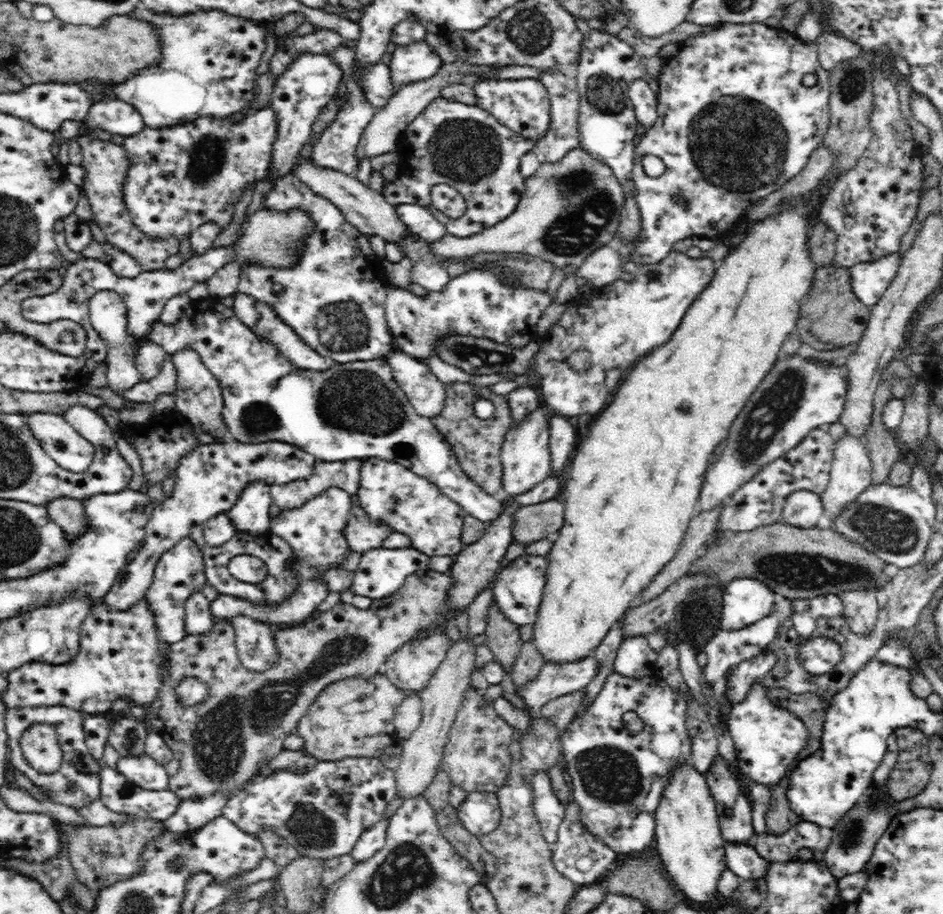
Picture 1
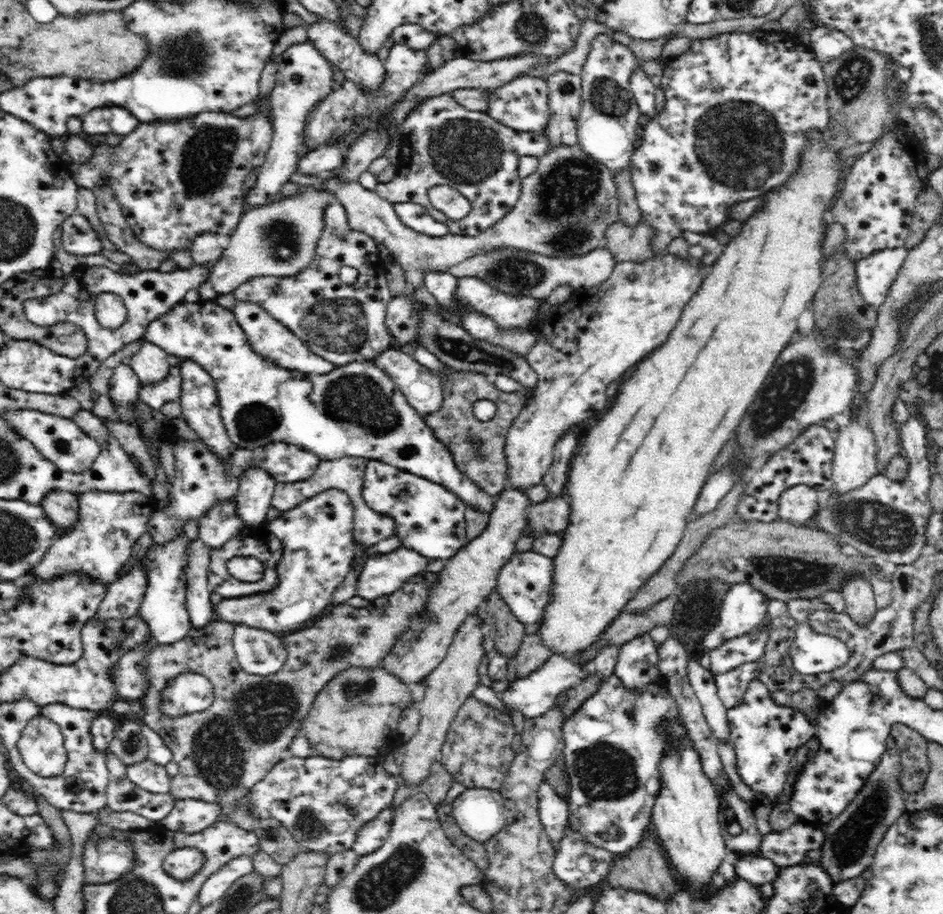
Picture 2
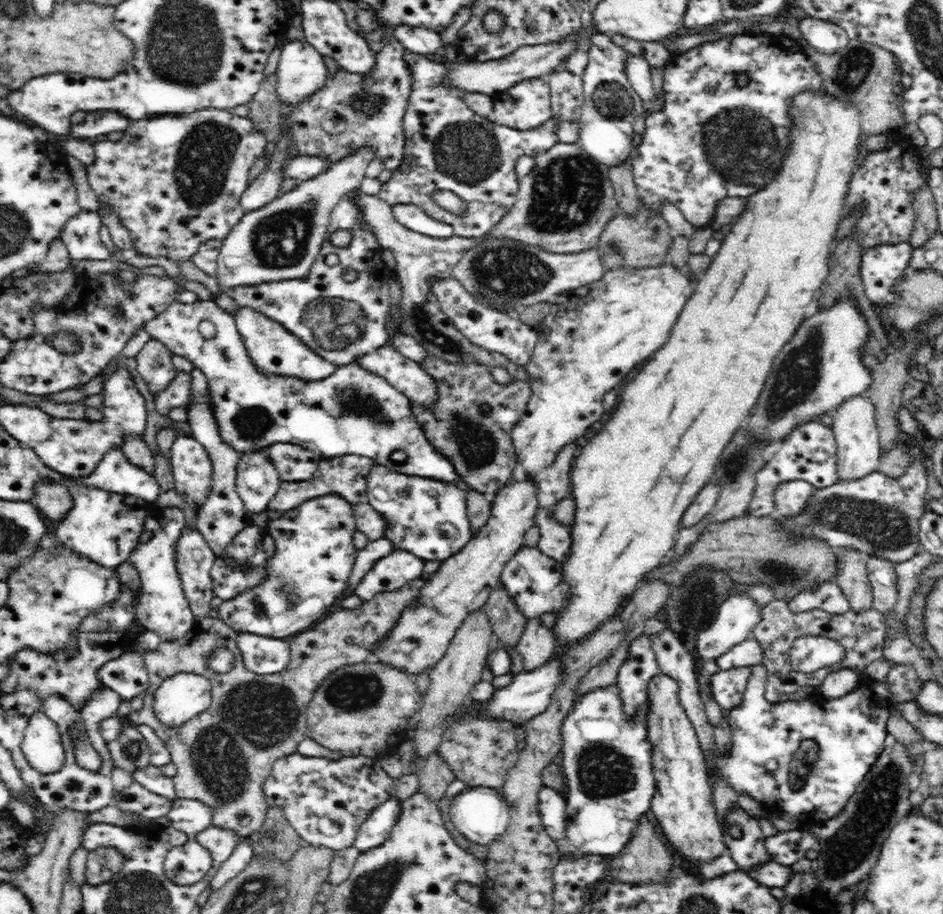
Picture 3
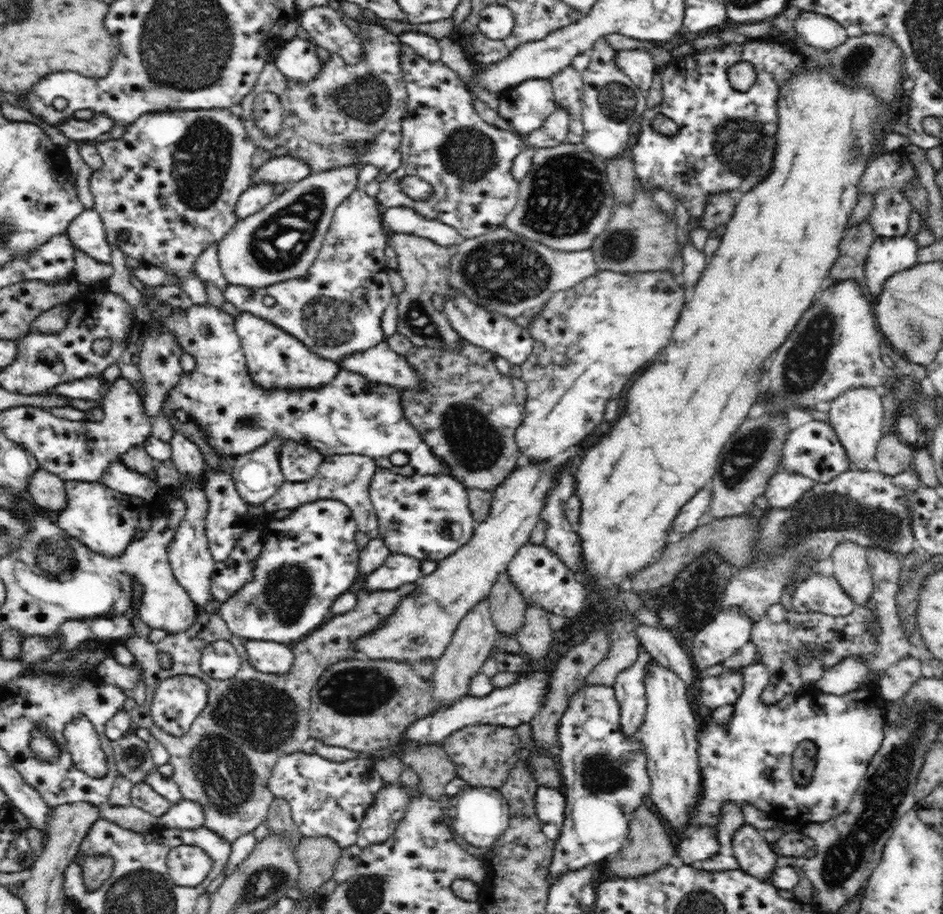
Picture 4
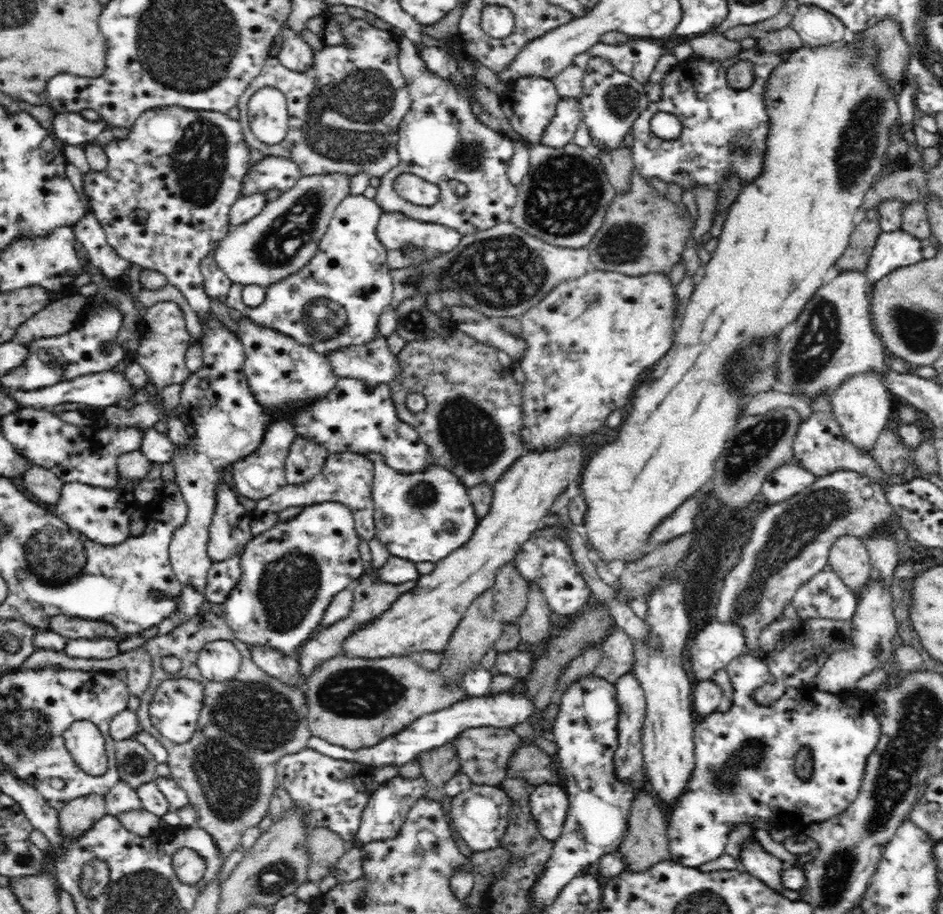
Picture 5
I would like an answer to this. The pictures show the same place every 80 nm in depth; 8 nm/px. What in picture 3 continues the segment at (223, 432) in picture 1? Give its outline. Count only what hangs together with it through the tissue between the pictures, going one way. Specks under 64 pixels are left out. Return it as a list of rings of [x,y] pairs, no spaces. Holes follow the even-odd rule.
[[[192,365],[190,374],[190,386],[188,386],[188,407],[187,422],[192,429],[191,436],[194,437],[210,455],[213,464],[213,489],[206,499],[204,506],[197,511],[195,527],[200,531],[204,540],[209,544],[209,547],[214,552],[216,557],[222,557],[225,554],[225,549],[235,536],[244,530],[249,524],[242,499],[238,497],[236,492],[235,480],[237,477],[237,462],[243,455],[227,442],[222,440],[220,427],[216,423],[214,410],[212,408],[211,398],[209,398],[209,384],[203,372]]]

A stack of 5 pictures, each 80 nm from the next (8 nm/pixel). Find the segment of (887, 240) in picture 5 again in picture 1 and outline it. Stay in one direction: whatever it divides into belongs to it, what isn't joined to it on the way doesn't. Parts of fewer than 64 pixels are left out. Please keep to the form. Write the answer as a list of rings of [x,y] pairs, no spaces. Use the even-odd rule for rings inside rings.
[[[894,252],[850,267],[851,288],[860,303],[870,308],[880,301],[896,276],[899,263],[900,253]]]

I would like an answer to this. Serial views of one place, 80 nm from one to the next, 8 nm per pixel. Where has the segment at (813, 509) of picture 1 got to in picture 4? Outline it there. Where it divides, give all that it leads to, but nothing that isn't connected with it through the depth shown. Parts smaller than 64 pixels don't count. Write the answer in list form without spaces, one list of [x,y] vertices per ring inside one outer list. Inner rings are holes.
[[[780,470],[770,477],[764,495],[772,508],[788,508],[793,507],[814,485],[816,482],[806,475]]]

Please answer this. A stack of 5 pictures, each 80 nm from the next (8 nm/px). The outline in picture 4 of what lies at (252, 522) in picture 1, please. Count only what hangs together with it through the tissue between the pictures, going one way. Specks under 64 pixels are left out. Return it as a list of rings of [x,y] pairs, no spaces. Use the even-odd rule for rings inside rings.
[[[273,438],[264,446],[234,458],[232,476],[235,487],[246,504],[262,505],[285,483],[278,462],[278,450],[285,441]]]

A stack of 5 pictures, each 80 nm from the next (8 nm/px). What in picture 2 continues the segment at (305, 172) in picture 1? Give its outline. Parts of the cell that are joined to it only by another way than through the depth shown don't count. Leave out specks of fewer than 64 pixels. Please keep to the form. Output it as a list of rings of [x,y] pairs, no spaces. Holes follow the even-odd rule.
[[[578,144],[574,146],[559,146],[552,148],[552,150],[548,150],[547,153],[543,156],[539,156],[539,163],[536,167],[536,170],[529,174],[526,178],[521,180],[521,193],[518,199],[518,202],[514,205],[514,208],[508,212],[508,214],[499,220],[494,226],[487,228],[483,233],[476,234],[476,236],[462,236],[462,235],[453,235],[452,233],[445,234],[443,237],[429,237],[427,234],[417,233],[415,230],[409,229],[401,220],[400,217],[396,214],[394,205],[387,200],[384,200],[375,190],[366,189],[365,186],[360,185],[359,181],[352,182],[351,180],[345,180],[345,178],[338,178],[336,173],[325,173],[324,175],[320,174],[304,174],[304,172],[296,171],[292,176],[290,176],[290,180],[298,183],[302,186],[314,187],[314,189],[318,191],[328,191],[330,196],[333,196],[334,200],[338,200],[340,205],[344,208],[346,212],[346,220],[350,223],[350,227],[352,230],[360,231],[371,238],[373,238],[377,244],[384,245],[389,252],[392,254],[394,261],[404,269],[406,273],[406,281],[408,282],[408,289],[406,293],[409,296],[412,294],[409,292],[409,289],[418,289],[423,286],[424,278],[426,274],[432,271],[441,271],[444,273],[449,273],[452,267],[459,262],[462,262],[464,259],[470,258],[473,255],[481,255],[487,251],[493,251],[498,249],[514,249],[519,251],[532,251],[532,253],[548,255],[550,258],[566,258],[566,257],[577,257],[583,254],[586,254],[588,251],[604,248],[606,246],[606,238],[605,234],[608,230],[609,226],[612,226],[612,223],[615,223],[619,220],[619,198],[617,186],[614,180],[614,173],[607,166],[596,162],[593,158],[590,158],[588,154],[586,154]]]

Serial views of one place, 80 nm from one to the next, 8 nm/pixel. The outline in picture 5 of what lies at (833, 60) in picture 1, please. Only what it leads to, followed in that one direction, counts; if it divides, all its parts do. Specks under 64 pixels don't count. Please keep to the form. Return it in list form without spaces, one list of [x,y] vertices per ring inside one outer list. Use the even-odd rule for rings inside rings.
[[[800,5],[790,26],[800,35],[802,41],[808,42],[810,46],[840,42],[841,38],[849,35],[844,23],[836,15],[816,5]]]

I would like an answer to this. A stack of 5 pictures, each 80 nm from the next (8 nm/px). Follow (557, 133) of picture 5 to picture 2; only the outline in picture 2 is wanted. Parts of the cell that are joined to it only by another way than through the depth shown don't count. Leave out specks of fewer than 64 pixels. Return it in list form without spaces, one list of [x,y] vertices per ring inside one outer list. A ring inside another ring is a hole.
[[[441,94],[435,95],[432,98],[421,100],[420,103],[414,107],[409,115],[404,119],[404,122],[400,126],[402,130],[402,148],[399,152],[399,161],[398,161],[398,170],[395,177],[387,183],[379,182],[374,189],[384,200],[395,205],[396,203],[403,202],[413,202],[423,206],[432,218],[435,218],[438,222],[443,222],[447,227],[450,233],[453,235],[462,235],[462,236],[476,236],[476,234],[483,233],[484,230],[494,226],[499,220],[502,220],[508,212],[510,212],[516,202],[518,202],[520,193],[521,193],[521,176],[519,175],[517,166],[519,165],[519,158],[526,155],[538,155],[543,156],[548,151],[548,137],[545,133],[529,133],[529,132],[518,132],[514,129],[504,126],[501,122],[494,120],[487,112],[482,112],[480,110],[470,110],[466,107],[463,107],[455,97],[450,94]],[[440,184],[450,185],[452,188],[458,189],[458,192],[462,193],[462,196],[465,196],[470,201],[470,212],[461,218],[460,220],[452,220],[448,218],[443,212],[440,212],[438,209],[432,206],[431,200],[429,199],[428,189],[433,186],[438,186]]]

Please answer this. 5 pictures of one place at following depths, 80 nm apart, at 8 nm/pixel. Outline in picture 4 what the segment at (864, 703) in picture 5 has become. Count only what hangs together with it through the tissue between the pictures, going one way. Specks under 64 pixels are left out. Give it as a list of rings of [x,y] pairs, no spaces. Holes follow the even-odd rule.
[[[762,662],[751,663],[737,668],[741,673],[742,691],[733,704],[734,716],[728,724],[728,730],[722,730],[716,724],[710,724],[702,736],[698,757],[700,757],[701,791],[698,792],[698,802],[689,808],[687,823],[680,832],[675,833],[676,863],[694,865],[706,861],[707,858],[719,853],[718,824],[720,806],[732,801],[738,806],[754,804],[758,810],[770,814],[774,821],[780,824],[792,824],[796,829],[802,829],[808,823],[822,823],[846,812],[848,805],[857,792],[860,782],[866,775],[868,764],[880,750],[883,743],[884,713],[888,702],[883,698],[876,683],[849,692],[836,698],[835,694],[816,694],[816,696],[798,693],[786,695],[780,702],[769,705],[761,699],[762,691],[769,682],[769,670]],[[810,740],[817,746],[817,757],[813,776],[808,786],[796,786],[790,774],[790,762],[794,748],[802,741]]]

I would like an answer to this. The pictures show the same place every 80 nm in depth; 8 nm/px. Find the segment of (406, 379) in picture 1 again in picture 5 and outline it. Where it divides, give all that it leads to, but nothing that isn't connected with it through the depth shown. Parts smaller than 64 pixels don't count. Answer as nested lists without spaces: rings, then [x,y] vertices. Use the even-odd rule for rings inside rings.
[[[376,338],[366,346],[350,346],[329,354],[329,364],[339,378],[357,378],[367,385],[389,384],[400,376],[397,356],[390,351],[387,338]]]

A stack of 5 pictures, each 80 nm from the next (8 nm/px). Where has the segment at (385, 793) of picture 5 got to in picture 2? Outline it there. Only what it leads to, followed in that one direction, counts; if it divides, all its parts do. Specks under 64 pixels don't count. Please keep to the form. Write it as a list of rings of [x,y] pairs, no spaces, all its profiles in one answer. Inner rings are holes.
[[[392,807],[381,810],[376,819],[360,828],[356,842],[353,844],[353,851],[358,856],[364,856],[378,850],[389,836],[394,817],[395,812]]]

